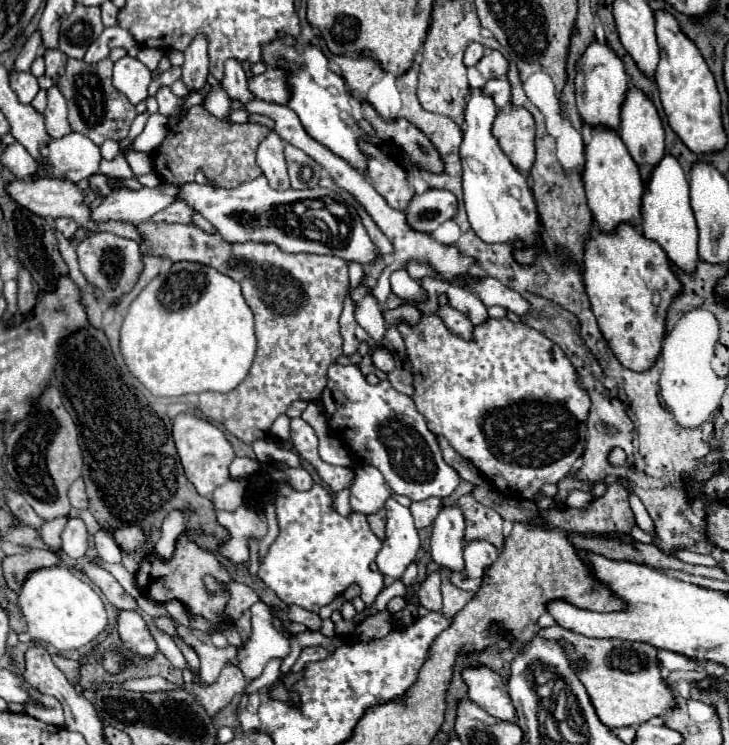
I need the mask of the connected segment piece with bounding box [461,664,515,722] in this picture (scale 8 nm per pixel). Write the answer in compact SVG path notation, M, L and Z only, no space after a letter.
M485 664L465 666L461 676L463 676L463 682L467 684L469 698L475 704L479 704L495 718L515 722L515 708L507 694L507 686L495 670L491 670Z

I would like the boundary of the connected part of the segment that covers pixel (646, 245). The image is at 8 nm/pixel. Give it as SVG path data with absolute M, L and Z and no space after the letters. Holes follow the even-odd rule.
M621 224L615 234L597 234L587 242L585 250L585 262L583 262L583 284L585 292L591 302L591 310L597 318L597 324L601 326L601 334L605 334L605 340L609 342L609 348L613 350L615 358L629 370L649 370L663 346L663 338L667 332L667 310L677 298L677 290L681 290L681 282L677 282L677 276L673 270L669 270L671 262L663 248L657 242L647 240L639 230L635 230L629 224ZM659 294L659 302L653 302L653 296Z

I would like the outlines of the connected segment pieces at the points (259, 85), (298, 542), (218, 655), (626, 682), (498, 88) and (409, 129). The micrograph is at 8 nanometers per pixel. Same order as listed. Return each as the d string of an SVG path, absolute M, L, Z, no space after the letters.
M269 68L265 74L247 78L247 86L249 86L249 92L255 94L255 98L275 102L275 104L285 104L289 100L283 70Z
M275 482L265 492L257 492L247 484L243 500L249 506L257 506L257 510L265 510L267 504L275 506L279 536L259 564L259 578L285 604L319 612L321 606L341 596L351 584L361 586L361 598L367 606L373 604L383 588L383 576L373 572L369 564L381 550L381 540L371 532L365 514L337 514L333 508L333 494L321 484L313 484L307 492L295 490L289 482Z
M177 624L177 632L181 638L195 648L195 652L201 658L201 674L199 674L199 684L201 686L211 686L217 682L221 668L235 658L237 646L225 646L225 648L215 648L211 642L199 642L193 634L189 634L181 624Z
M557 624L549 628L539 628L537 634L541 634L541 638L553 638L553 642L573 646L575 658L585 658L585 670L577 670L577 674L581 674L581 682L597 710L597 716L605 726L609 728L639 726L645 720L653 716L663 716L673 708L675 700L669 692L669 686L663 682L657 670L657 658L653 646L629 640L587 638L577 632L565 630Z
M505 78L487 80L485 86L483 86L483 90L485 90L485 94L489 94L489 96L493 98L495 106L497 106L499 110L505 108L505 106L509 104L509 100L511 100L511 86L509 86L509 82L507 82Z
M361 104L361 112L365 116L365 120L371 122L371 126L375 128L377 136L389 142L395 142L397 146L401 146L401 150L409 156L409 160L419 166L425 168L429 172L443 172L443 162L435 150L435 146L431 144L431 140L417 130L413 124L409 124L407 120L395 120L395 122L385 122L371 104Z

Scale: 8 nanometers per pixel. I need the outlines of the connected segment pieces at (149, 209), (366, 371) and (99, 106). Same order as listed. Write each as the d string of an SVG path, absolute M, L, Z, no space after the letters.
M109 178L113 194L107 196L101 206L93 210L93 222L141 222L149 220L155 212L167 208L175 202L177 186L165 188L143 188L143 190L127 190L119 178Z
M368 354L362 357L359 367L363 376L365 377L372 373L376 375L380 380L387 378L387 374L385 374L381 370L376 369L376 367L372 363L371 356Z
M69 58L65 74L59 80L55 80L55 86L61 90L61 94L67 100L69 124L71 124L73 132L85 134L99 146L107 138L113 138L117 142L127 138L129 126L131 126L133 118L137 116L135 106L125 98L125 94L121 94L119 90L113 88L111 68L113 68L113 62L109 58L105 58L97 64L85 64L83 60Z

